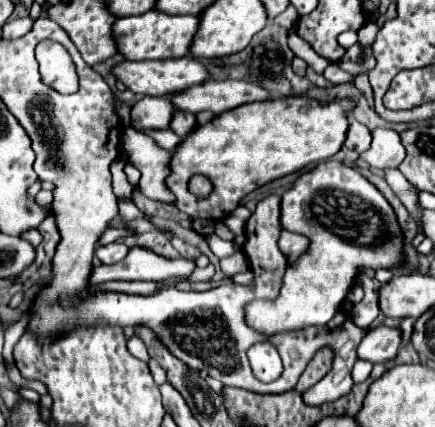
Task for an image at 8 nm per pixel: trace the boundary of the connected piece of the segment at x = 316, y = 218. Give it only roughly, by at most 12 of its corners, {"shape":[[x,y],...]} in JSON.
{"shape":[[323,161],[283,193],[281,225],[309,237],[275,301],[271,337],[325,325],[363,267],[403,261],[391,205]]}

